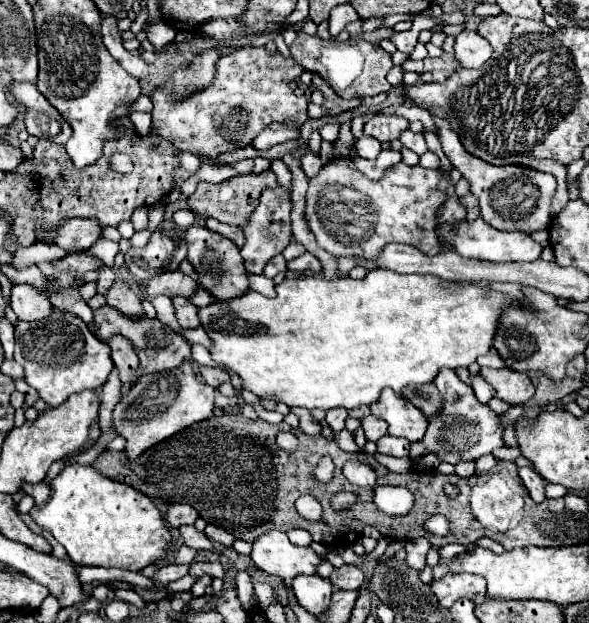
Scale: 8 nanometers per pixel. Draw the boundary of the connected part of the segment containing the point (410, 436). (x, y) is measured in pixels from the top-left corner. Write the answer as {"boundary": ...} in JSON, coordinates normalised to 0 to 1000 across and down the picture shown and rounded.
{"boundary":[[[652,624],[645,640],[628,650],[628,660],[662,682],[662,698],[689,701],[696,711],[720,705],[727,673],[693,640],[679,637],[666,624]]]}

